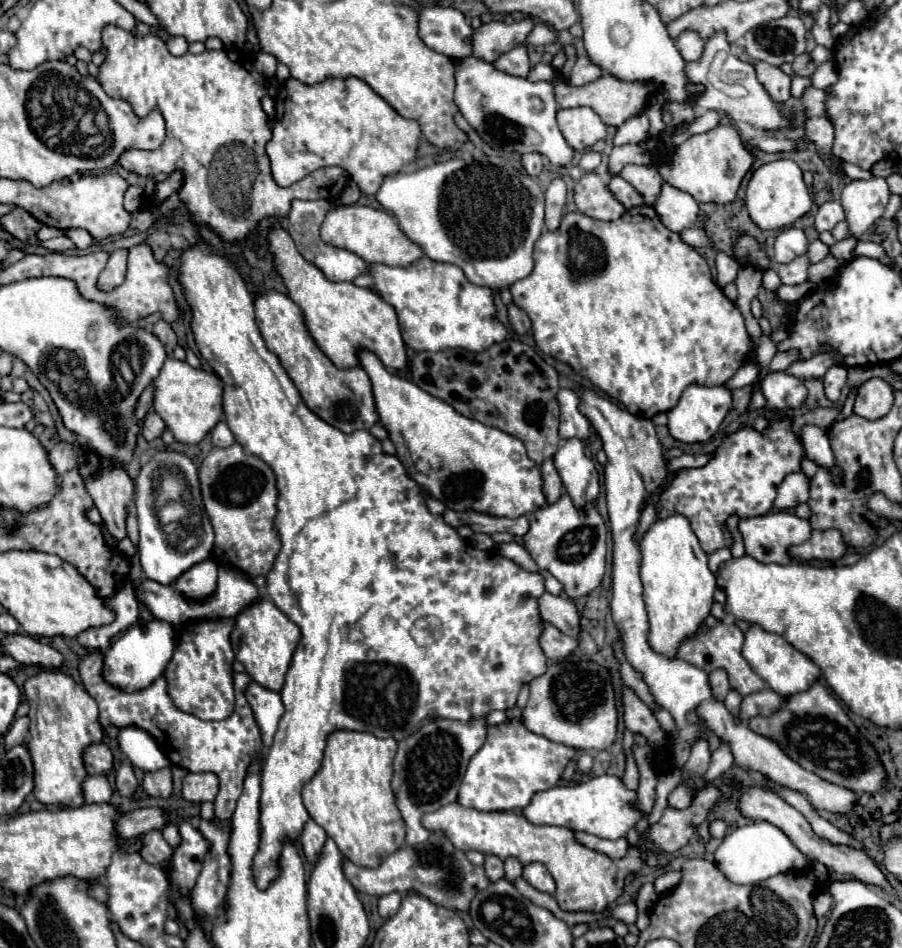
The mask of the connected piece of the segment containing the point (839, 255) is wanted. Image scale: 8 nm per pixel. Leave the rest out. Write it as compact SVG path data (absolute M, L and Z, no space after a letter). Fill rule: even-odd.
M845 238L841 242L837 242L835 246L831 246L831 254L839 260L839 262L847 262L851 258L851 252L857 246L857 238Z

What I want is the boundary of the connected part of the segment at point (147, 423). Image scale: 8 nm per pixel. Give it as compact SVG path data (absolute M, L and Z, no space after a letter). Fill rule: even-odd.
M151 408L143 420L143 426L141 426L141 436L145 440L155 440L161 436L161 432L165 430L165 422L157 416L157 412Z

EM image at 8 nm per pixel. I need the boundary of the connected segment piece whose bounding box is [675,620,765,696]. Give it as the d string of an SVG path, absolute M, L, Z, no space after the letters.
M721 620L717 622L713 628L709 628L707 632L697 632L691 638L685 638L681 642L681 646L677 648L677 658L705 670L705 672L713 672L717 668L723 668L729 676L729 684L733 690L737 690L741 696L759 692L765 688L765 682L761 680L761 676L757 676L751 666L747 664L747 660L741 656L741 646L743 646L743 632L737 628L737 624L733 620Z

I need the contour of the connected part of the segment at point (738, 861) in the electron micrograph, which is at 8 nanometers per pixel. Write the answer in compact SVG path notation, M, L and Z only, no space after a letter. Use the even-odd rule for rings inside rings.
M753 822L727 834L715 852L717 868L735 884L755 884L783 872L801 872L807 858L793 846L793 842L769 822Z

